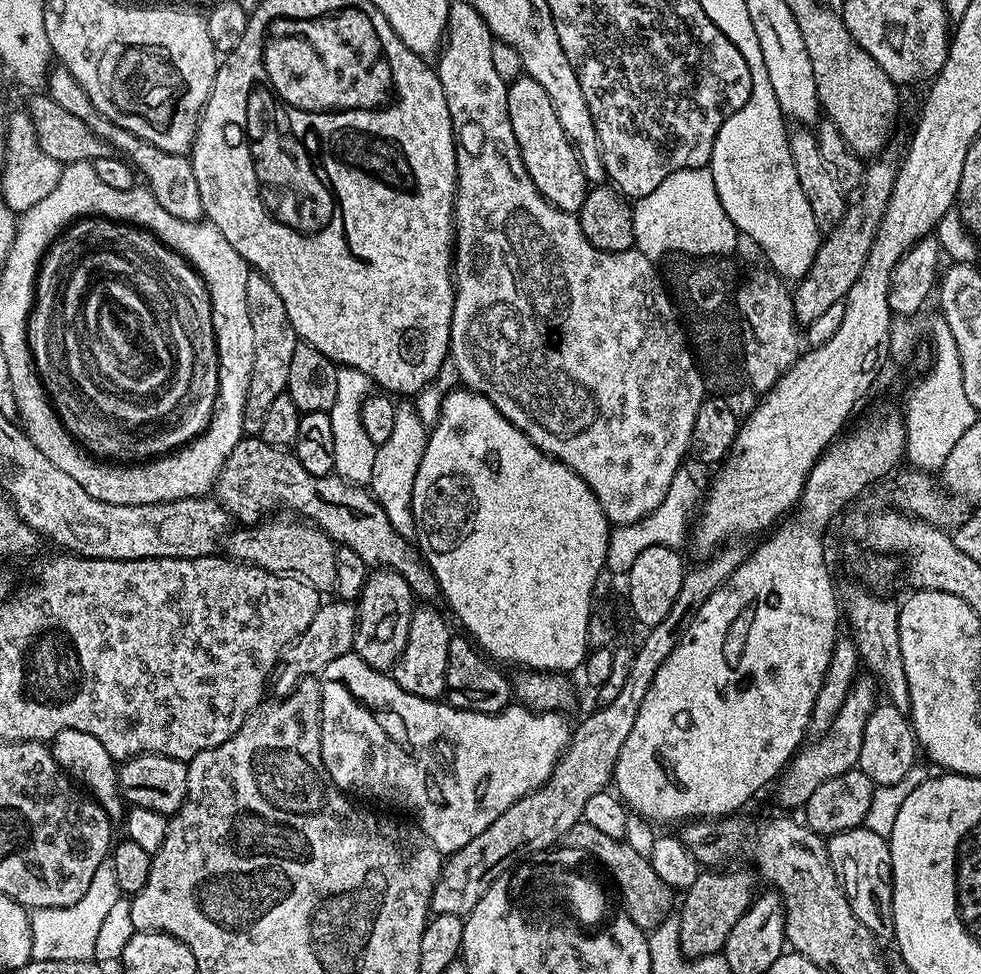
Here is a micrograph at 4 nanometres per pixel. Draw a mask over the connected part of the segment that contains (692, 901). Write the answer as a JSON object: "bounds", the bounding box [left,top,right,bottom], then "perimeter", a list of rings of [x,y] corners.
{"bounds":[679,870,753,957],"perimeter":[[[724,870],[701,871],[694,886],[690,886],[683,893],[684,901],[681,904],[679,901],[680,949],[686,957],[714,956],[723,953],[726,938],[730,938],[730,930],[734,930],[734,922],[749,915],[753,907],[753,873],[720,871]]]}

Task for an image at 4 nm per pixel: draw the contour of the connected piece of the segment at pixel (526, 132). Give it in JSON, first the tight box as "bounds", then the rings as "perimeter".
{"bounds":[508,74,590,213],"perimeter":[[[521,74],[514,83],[508,85],[508,117],[510,126],[514,126],[514,138],[518,138],[522,162],[534,186],[538,186],[541,194],[554,207],[563,212],[579,213],[590,185],[584,177],[574,146],[566,138],[566,130],[562,130],[558,122],[558,114],[554,114],[550,94],[546,94],[546,90],[542,90],[534,78]]]}

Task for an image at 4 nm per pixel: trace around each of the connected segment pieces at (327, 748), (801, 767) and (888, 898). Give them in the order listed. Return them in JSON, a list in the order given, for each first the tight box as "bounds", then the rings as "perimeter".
[{"bounds":[318,651,573,854],"perimeter":[[[355,651],[348,652],[342,658],[334,658],[334,662],[330,662],[330,666],[326,666],[320,671],[318,679],[322,690],[322,710],[320,711],[322,762],[332,781],[345,794],[351,794],[353,797],[369,796],[372,800],[381,800],[384,804],[393,804],[394,807],[409,812],[409,814],[404,814],[411,817],[416,827],[421,828],[429,842],[441,854],[457,852],[462,846],[466,846],[466,842],[478,838],[478,834],[482,834],[482,830],[486,830],[486,826],[490,826],[490,822],[494,822],[494,818],[498,818],[506,810],[510,810],[510,806],[514,806],[514,802],[518,802],[534,789],[542,787],[550,778],[556,765],[556,759],[564,753],[573,734],[573,729],[570,724],[568,728],[568,724],[563,720],[563,715],[560,712],[533,712],[531,708],[509,706],[491,716],[481,712],[467,712],[461,708],[453,708],[447,702],[418,698],[414,694],[402,690],[402,686],[398,686],[398,682],[393,680],[388,672],[374,670],[361,656],[357,656]]]},{"bounds":[775,674,878,809],"perimeter":[[[864,674],[857,679],[848,692],[846,702],[842,702],[842,710],[834,718],[827,732],[823,733],[812,745],[801,747],[792,757],[775,785],[776,796],[784,808],[799,809],[826,782],[826,778],[834,778],[838,774],[846,774],[846,770],[857,767],[862,754],[862,734],[866,730],[866,722],[878,703],[878,684],[871,675]]]},{"bounds":[826,826,894,938],"perimeter":[[[861,826],[827,837],[826,843],[832,869],[840,877],[840,887],[844,889],[858,922],[862,922],[862,926],[870,929],[877,938],[894,937],[892,859],[887,839]]]}]

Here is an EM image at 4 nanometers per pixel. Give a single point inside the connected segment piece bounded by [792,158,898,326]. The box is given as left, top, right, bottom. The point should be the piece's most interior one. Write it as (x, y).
(843, 252)

